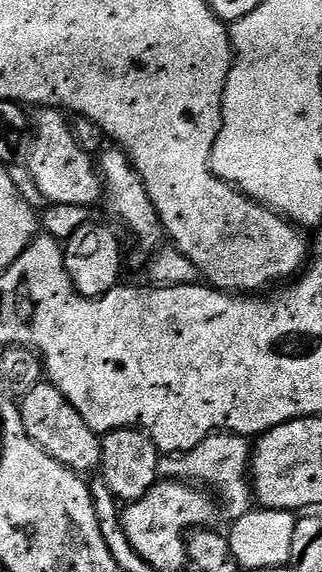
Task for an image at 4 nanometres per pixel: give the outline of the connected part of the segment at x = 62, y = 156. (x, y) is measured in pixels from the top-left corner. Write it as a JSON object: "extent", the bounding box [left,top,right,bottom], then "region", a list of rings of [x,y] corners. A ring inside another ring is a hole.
{"extent":[27,107,91,208],"region":[[[41,107],[34,114],[33,138],[29,143],[31,156],[27,159],[27,167],[31,170],[31,179],[35,182],[36,189],[48,199],[48,204],[90,208],[91,155],[71,132],[71,127],[67,124],[68,116],[55,107]]]}

